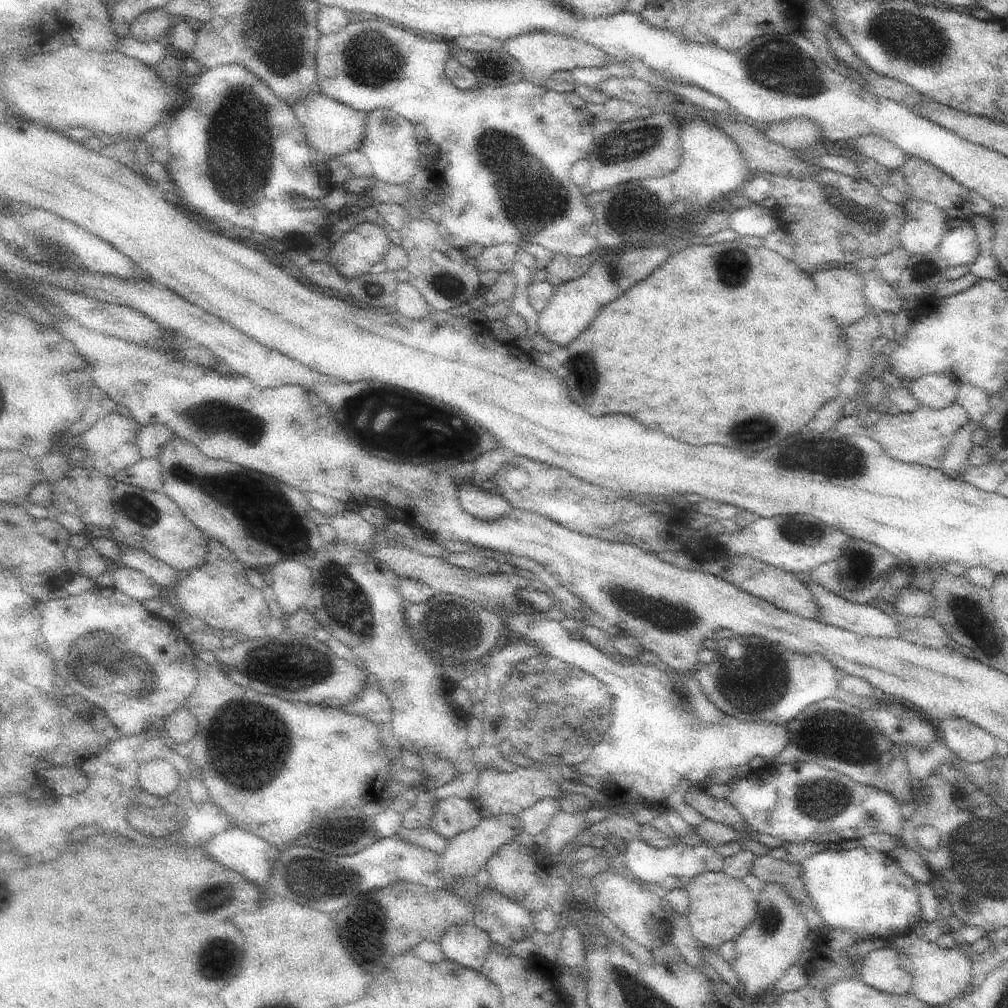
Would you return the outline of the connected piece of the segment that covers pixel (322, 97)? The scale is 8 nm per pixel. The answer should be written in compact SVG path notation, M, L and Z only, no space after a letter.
M320 90L306 92L306 96L294 96L294 102L288 102L300 124L302 124L310 146L328 157L345 155L352 151L361 151L366 130L368 111L356 111Z

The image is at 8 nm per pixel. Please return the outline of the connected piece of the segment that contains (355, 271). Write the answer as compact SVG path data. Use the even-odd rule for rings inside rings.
M372 221L360 223L334 244L325 244L329 262L347 280L368 274L374 264L384 260L390 245L391 240L387 237L386 231Z

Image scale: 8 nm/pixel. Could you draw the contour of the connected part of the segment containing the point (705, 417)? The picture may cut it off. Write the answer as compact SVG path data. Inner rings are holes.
M724 241L721 243L715 243L713 245L706 245L700 242L699 245L688 245L686 249L680 252L674 253L667 261L664 266L661 266L656 272L653 272L648 278L630 287L628 292L625 292L622 296L619 296L614 302L603 306L594 322L585 330L582 334L574 341L569 344L569 359L566 362L565 367L567 368L567 375L565 381L576 404L580 404L582 408L586 408L586 412L590 412L592 416L602 416L602 414L616 414L616 412L622 412L622 414L628 414L636 420L640 420L642 424L646 424L650 430L662 430L664 434L672 436L672 438L678 438L682 442L688 442L688 444L722 444L722 446L730 446L730 448L738 448L738 450L764 450L774 445L782 445L784 440L797 432L804 429L807 424L814 420L814 417L818 414L820 408L825 404L828 404L831 400L834 400L839 393L840 381L844 378L849 363L849 348L847 342L844 340L845 334L844 329L838 324L838 321L832 316L826 316L826 314L816 314L818 310L814 306L810 306L814 300L816 300L818 292L816 292L816 284L812 282L812 274L806 274L802 272L801 268L798 268L794 262L788 262L786 258L782 258L778 252L762 246L753 247L738 241Z

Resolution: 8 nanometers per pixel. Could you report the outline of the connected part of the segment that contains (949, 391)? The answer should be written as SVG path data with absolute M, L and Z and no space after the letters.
M942 373L925 374L913 381L910 392L921 405L943 409L957 402L959 385Z

